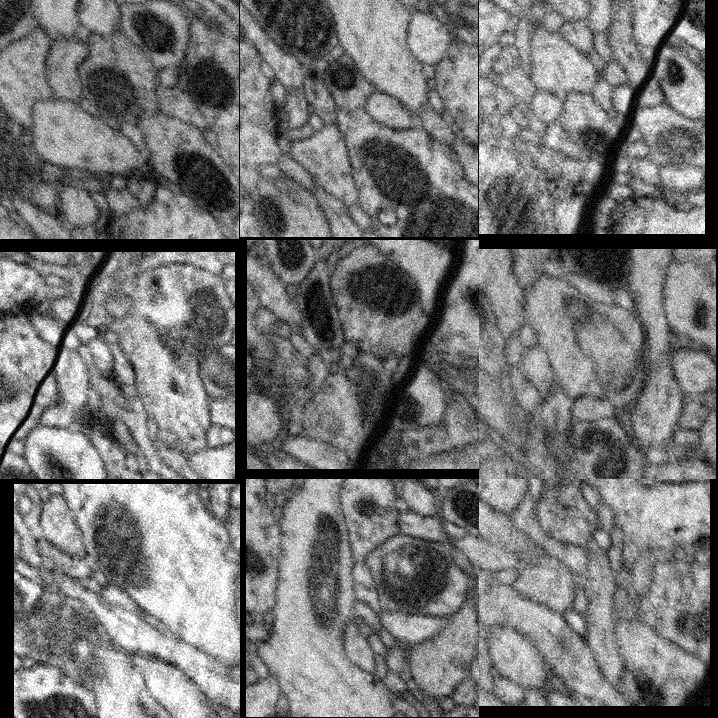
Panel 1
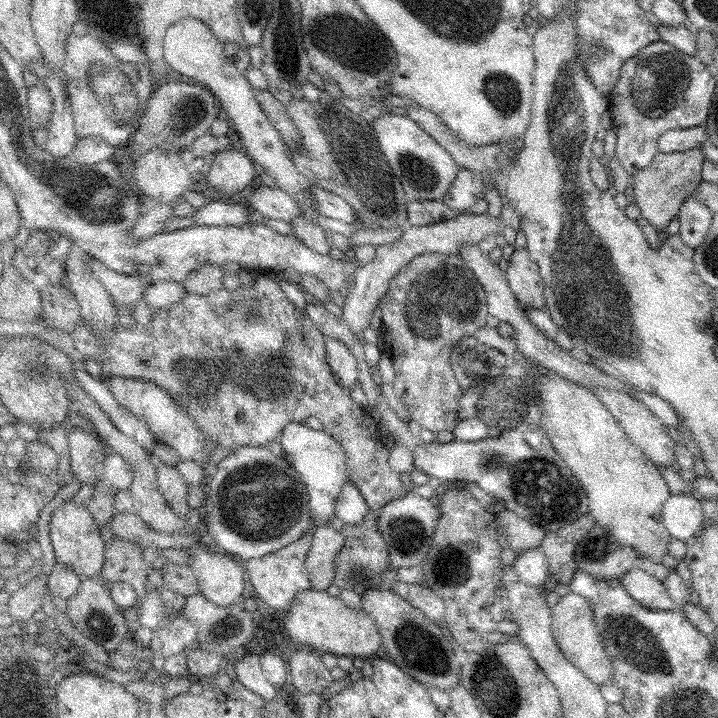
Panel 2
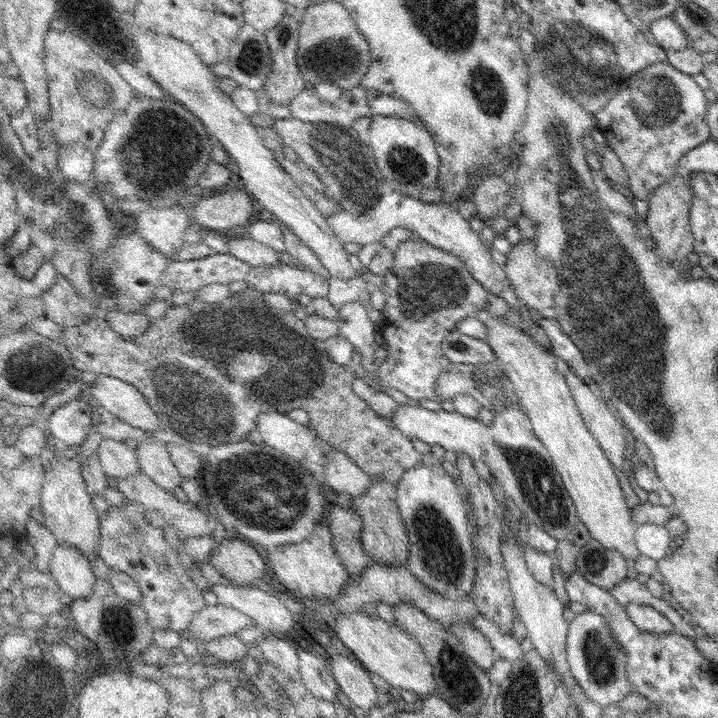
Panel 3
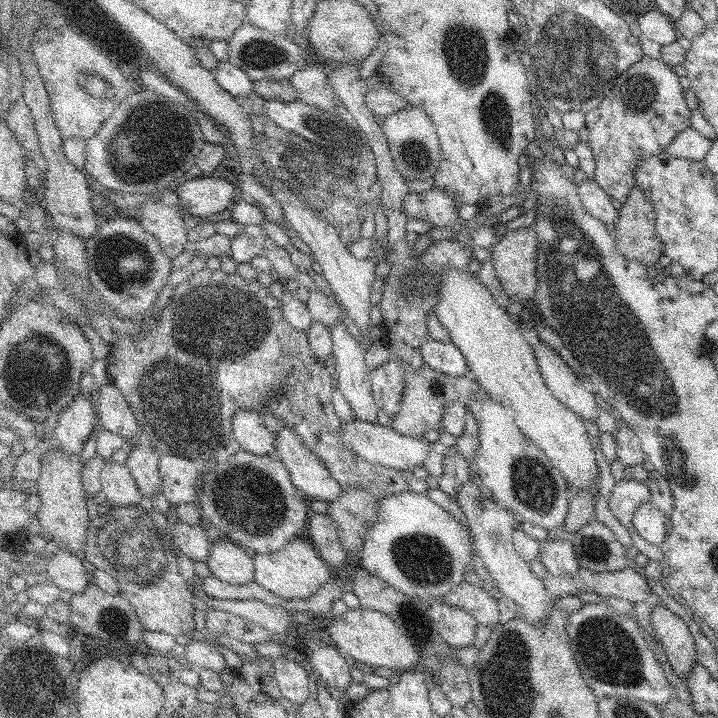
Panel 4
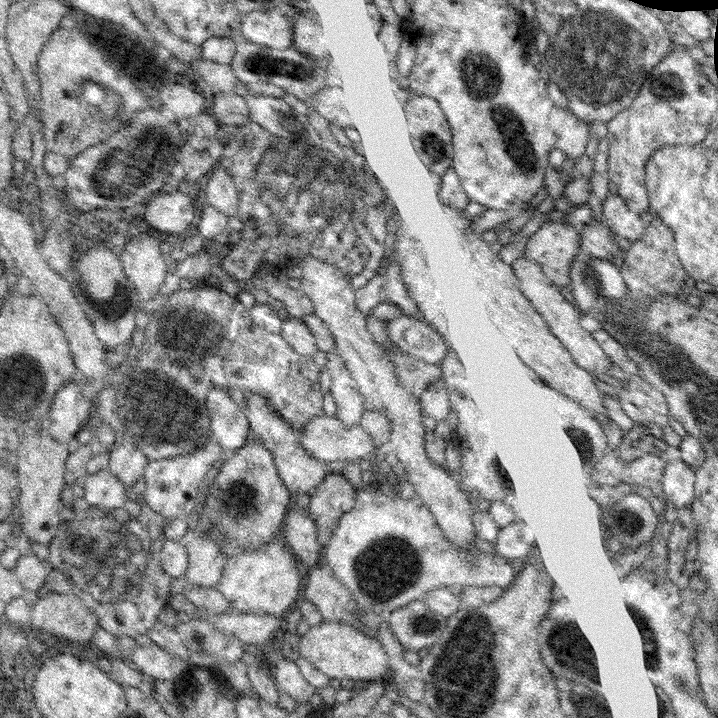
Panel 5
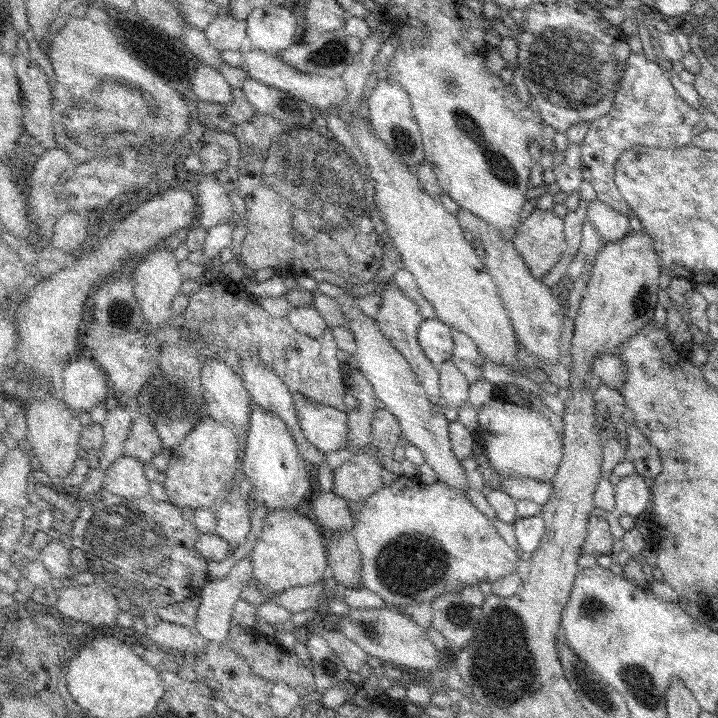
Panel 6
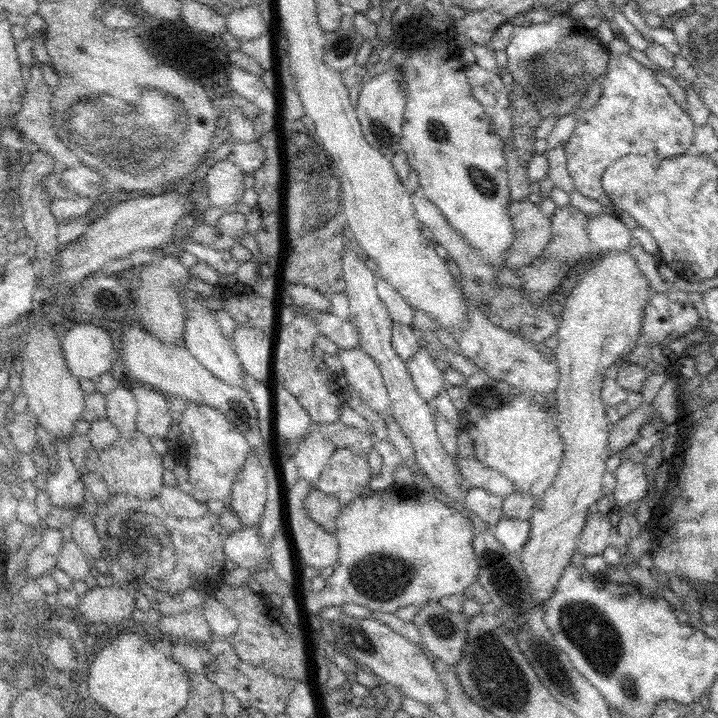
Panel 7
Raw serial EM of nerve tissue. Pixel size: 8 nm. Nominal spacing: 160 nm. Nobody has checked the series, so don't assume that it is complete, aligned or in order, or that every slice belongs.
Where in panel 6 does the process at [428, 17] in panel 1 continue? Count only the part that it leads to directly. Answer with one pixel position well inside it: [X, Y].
[632, 492]

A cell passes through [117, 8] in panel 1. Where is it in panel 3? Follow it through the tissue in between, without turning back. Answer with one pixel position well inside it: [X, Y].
[344, 476]

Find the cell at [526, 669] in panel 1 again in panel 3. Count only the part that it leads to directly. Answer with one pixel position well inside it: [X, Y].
[25, 367]

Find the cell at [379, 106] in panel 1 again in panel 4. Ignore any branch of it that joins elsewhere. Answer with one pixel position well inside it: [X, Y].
[674, 633]

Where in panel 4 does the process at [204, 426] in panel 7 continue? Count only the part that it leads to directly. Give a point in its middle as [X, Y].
[179, 480]

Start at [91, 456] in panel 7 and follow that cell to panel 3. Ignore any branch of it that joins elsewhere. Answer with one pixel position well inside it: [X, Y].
[119, 459]

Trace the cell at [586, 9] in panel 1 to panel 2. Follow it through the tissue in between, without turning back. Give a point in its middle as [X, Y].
[88, 453]

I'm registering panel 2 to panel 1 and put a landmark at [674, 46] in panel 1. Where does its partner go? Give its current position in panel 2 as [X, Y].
[213, 549]

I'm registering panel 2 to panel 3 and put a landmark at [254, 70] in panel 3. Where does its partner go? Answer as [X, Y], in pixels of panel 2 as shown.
[258, 36]

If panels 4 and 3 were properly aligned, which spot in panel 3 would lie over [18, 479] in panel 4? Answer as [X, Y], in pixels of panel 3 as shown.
[17, 453]

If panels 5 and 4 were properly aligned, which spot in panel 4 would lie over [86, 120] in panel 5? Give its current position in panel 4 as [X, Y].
[88, 111]

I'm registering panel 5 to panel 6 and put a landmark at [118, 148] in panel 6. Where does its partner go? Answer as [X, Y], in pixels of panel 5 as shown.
[102, 155]

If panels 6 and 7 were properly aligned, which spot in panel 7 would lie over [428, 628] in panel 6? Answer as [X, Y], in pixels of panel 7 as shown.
[407, 637]

